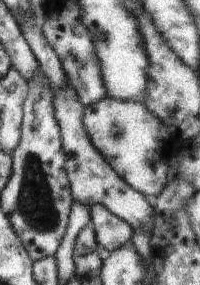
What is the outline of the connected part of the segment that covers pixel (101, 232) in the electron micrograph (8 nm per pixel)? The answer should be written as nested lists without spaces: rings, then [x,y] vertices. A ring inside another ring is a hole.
[[[99,204],[89,209],[91,224],[94,226],[97,243],[101,247],[112,252],[131,243],[134,231],[126,221],[122,221],[120,217],[113,215],[106,207]]]

